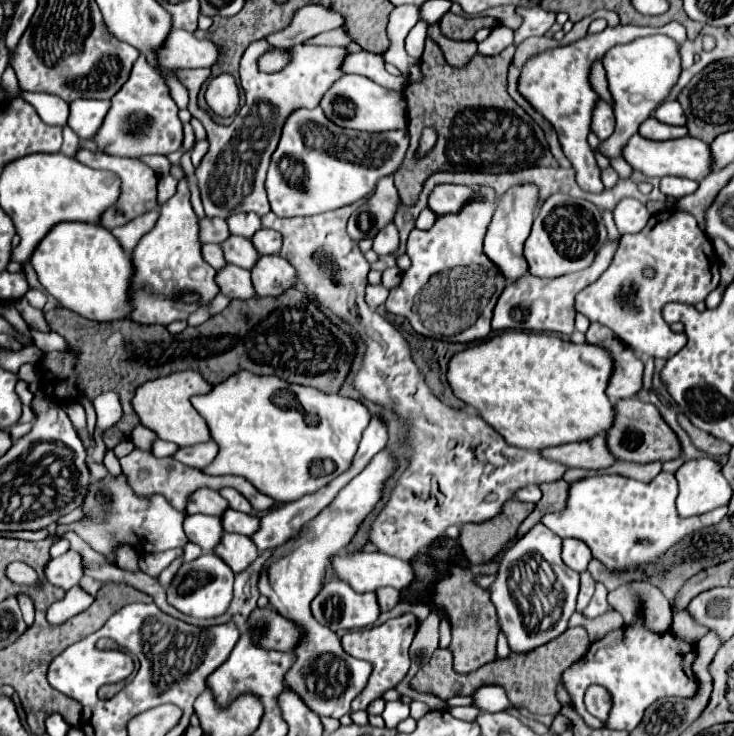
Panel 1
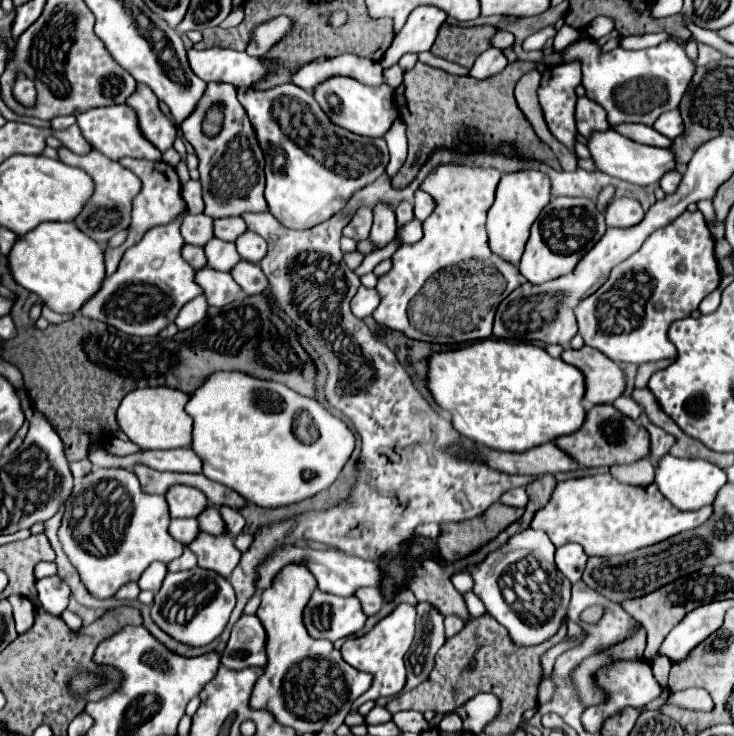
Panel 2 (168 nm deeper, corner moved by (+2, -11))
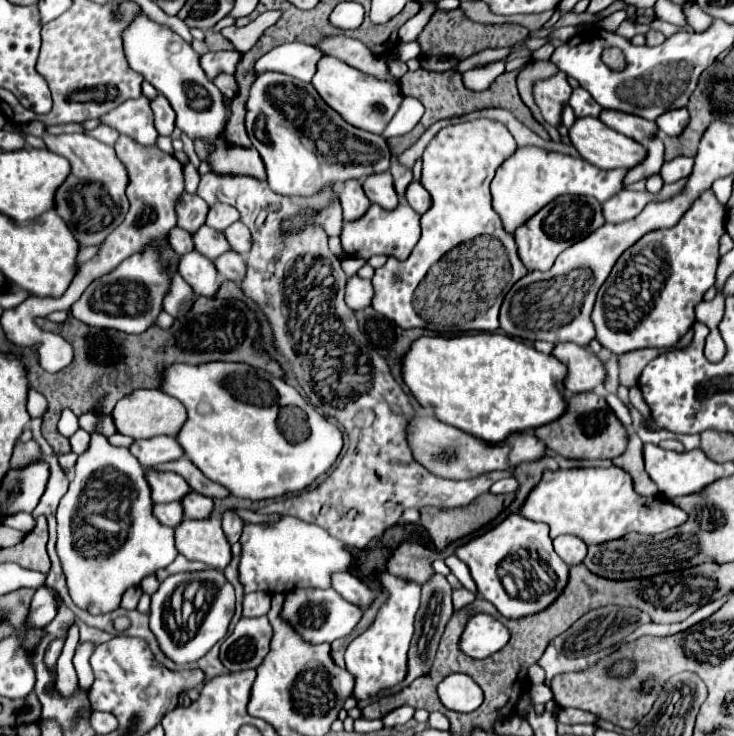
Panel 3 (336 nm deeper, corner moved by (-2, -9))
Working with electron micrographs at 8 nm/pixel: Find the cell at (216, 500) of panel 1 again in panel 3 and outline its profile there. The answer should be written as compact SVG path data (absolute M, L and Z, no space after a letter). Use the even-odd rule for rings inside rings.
M147 470L147 482L151 486L155 504L181 502L191 492L191 486L179 474L173 472Z

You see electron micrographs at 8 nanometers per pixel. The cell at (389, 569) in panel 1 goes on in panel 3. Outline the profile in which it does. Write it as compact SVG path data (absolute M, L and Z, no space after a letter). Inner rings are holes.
M283 516L275 524L245 524L241 534L241 564L239 580L245 594L263 590L267 594L291 592L293 588L331 588L331 576L349 572L355 556L337 538L325 534L319 526L299 522L293 516Z

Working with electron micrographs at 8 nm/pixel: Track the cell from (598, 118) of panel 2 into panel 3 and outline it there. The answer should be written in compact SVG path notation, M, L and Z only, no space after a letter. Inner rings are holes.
M581 88L573 90L573 94L569 98L569 106L573 108L577 118L585 118L585 116L599 118L599 114L603 112L603 108L597 106L597 102L593 102L593 98L589 98L589 92L581 90Z

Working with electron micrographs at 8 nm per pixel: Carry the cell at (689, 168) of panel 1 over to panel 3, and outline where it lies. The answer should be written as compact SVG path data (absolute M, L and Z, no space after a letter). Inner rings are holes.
M579 118L573 128L569 130L571 142L577 148L577 152L593 166L601 168L601 170L613 170L613 168L625 168L631 170L635 166L639 166L645 158L647 158L647 148L639 142L635 142L633 138L627 138L615 130L611 130L609 126L605 126L601 120L597 118Z

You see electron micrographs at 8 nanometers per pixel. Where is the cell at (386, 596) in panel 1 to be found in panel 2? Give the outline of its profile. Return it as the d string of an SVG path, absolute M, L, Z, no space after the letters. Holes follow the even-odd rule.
M361 588L361 592L357 592L357 598L363 606L363 612L367 616L373 616L375 612L379 612L381 604L383 604L383 598L381 598L381 592L377 588Z

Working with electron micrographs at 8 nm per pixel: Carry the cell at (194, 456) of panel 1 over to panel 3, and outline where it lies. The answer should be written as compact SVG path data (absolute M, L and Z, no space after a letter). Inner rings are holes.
M169 436L135 440L129 450L143 468L151 468L155 464L173 462L173 460L183 458L183 448L175 442L175 438L169 438Z

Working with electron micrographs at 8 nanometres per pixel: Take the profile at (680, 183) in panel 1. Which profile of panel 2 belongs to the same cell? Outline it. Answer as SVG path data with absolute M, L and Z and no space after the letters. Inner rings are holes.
M677 170L677 172L669 172L669 176L663 176L659 186L665 190L665 194L671 194L671 192L677 190L679 182L681 182L681 172Z

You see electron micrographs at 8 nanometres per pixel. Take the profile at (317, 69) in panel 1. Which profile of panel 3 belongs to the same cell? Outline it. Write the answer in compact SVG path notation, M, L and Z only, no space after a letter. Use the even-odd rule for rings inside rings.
M223 132L219 138L215 138L211 144L195 140L195 152L199 160L209 162L211 172L225 174L225 176L251 176L257 180L267 180L265 176L265 164L259 156L259 152L253 146L239 146L231 144L223 138Z

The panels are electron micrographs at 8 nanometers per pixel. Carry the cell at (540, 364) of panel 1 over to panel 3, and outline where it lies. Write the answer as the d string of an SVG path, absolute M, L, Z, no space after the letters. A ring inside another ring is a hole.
M461 334L453 338L421 336L403 358L403 380L421 406L433 408L445 424L499 444L511 434L531 432L567 412L563 384L567 366L553 354L541 354L507 334Z

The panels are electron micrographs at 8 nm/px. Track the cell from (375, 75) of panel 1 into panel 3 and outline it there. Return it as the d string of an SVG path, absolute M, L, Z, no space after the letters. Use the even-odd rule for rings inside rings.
M223 50L223 52L207 52L201 56L201 68L205 74L213 80L219 74L235 74L241 54L235 50Z

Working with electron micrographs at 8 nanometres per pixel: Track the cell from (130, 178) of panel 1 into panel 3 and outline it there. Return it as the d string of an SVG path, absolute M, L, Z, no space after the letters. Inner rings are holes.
M27 124L29 134L37 134L43 138L47 148L59 156L65 156L71 162L71 174L61 186L61 194L57 194L57 210L59 216L69 224L75 238L81 246L101 244L123 220L129 210L129 202L125 196L125 188L129 184L127 168L117 158L111 146L97 142L85 134L59 134L53 136L39 124Z

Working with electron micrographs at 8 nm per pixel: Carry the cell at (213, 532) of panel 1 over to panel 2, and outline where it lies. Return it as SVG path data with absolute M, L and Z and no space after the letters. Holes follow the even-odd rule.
M173 518L169 522L169 534L179 540L181 544L189 544L197 534L199 534L199 528L197 528L197 520L195 518Z

